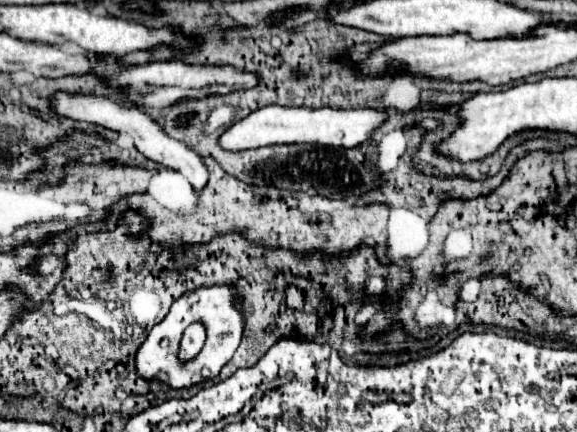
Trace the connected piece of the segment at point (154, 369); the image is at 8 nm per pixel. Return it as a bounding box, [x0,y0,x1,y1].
[135,285,245,389]

